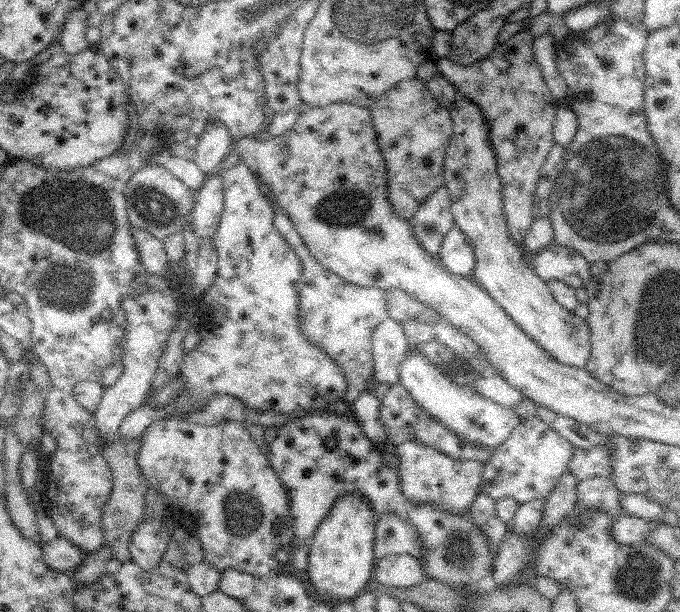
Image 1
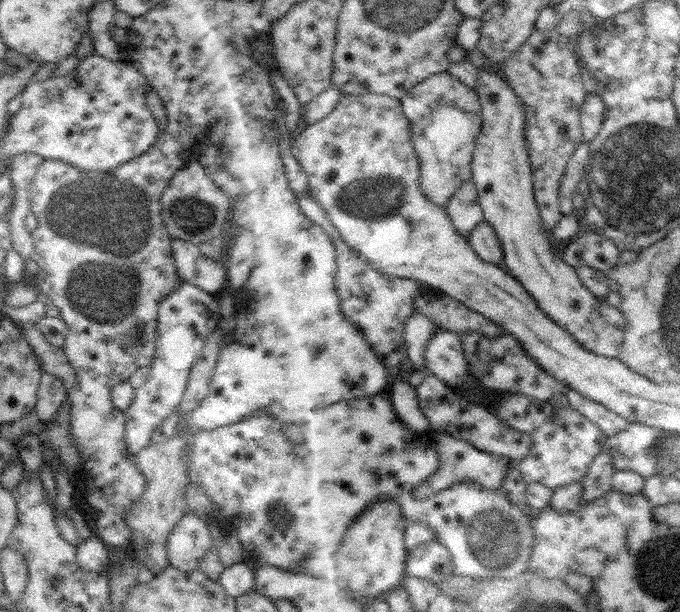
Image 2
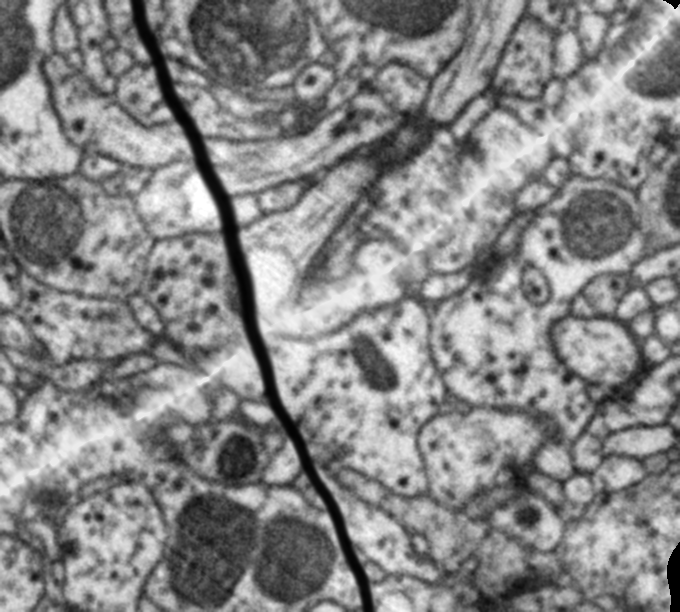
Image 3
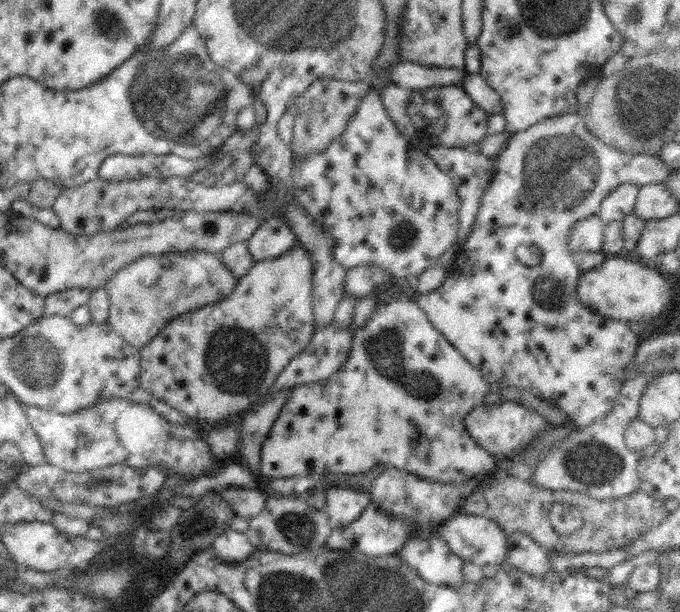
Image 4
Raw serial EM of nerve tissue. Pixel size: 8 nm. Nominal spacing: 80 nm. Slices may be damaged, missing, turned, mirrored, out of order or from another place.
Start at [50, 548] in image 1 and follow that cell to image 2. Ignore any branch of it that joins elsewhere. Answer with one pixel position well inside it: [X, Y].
[94, 556]

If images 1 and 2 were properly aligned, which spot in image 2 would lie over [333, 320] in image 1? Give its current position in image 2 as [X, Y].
[364, 311]

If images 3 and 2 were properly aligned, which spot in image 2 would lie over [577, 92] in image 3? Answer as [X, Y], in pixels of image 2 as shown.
[633, 501]

